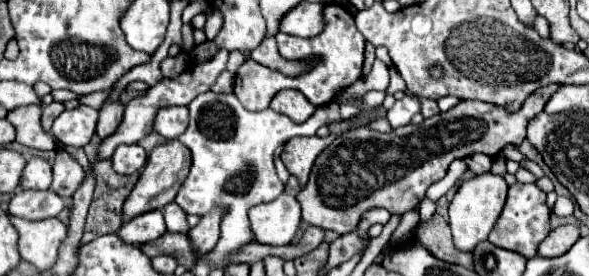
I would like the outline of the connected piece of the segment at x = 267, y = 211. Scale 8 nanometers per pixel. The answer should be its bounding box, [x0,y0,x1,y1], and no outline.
[249,192,301,244]

